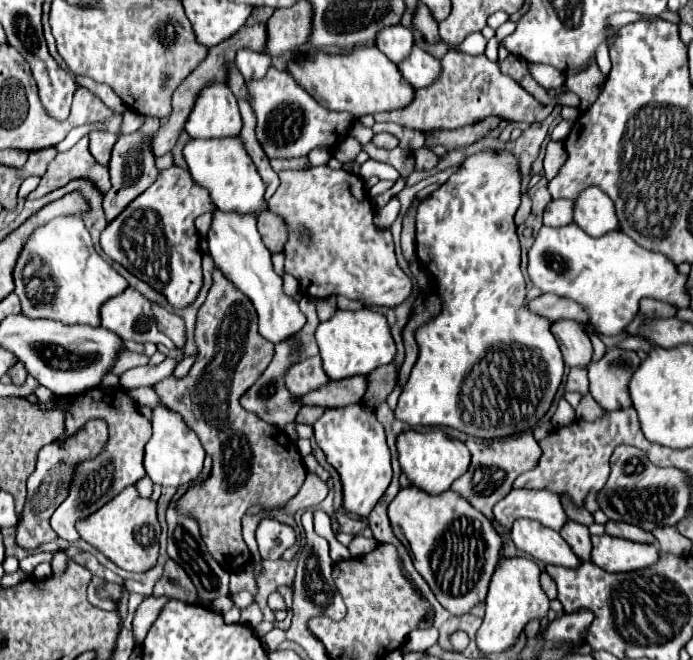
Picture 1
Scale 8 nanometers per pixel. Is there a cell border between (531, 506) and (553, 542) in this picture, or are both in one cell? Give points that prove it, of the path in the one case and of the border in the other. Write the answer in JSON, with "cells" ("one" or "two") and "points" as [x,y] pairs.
{"cells":"two","points":[[509,529],[511,529],[512,524],[518,518],[529,518],[530,520],[537,520],[546,528],[551,528],[560,533]]}

